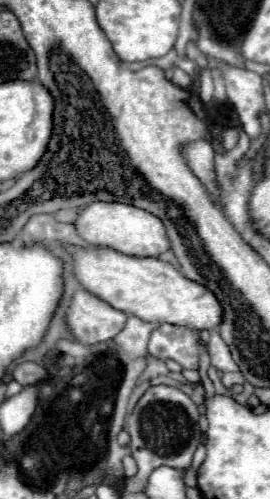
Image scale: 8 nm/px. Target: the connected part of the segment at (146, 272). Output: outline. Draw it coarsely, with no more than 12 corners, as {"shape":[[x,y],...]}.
{"shape":[[71,248],[81,286],[121,312],[197,332],[221,304],[167,262]]}

